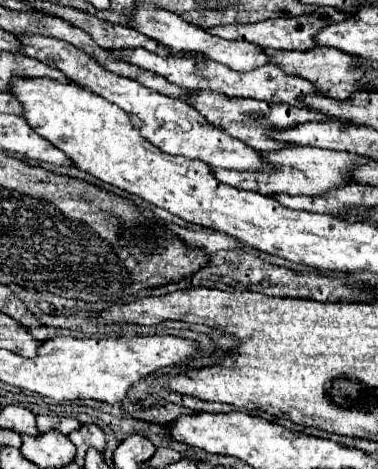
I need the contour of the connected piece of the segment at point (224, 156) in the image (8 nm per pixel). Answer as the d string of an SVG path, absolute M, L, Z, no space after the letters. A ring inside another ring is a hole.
M19 35L19 43L21 43L19 49L23 55L35 57L47 63L49 67L59 69L73 83L91 89L93 93L105 97L109 103L123 107L123 111L137 121L141 135L161 151L169 155L199 159L213 169L223 167L223 169L235 169L235 171L255 171L255 169L267 167L267 163L263 163L263 159L255 149L247 147L239 139L231 139L227 133L219 131L217 127L211 127L211 123L207 123L203 115L199 115L199 111L195 111L185 101L151 91L143 87L139 81L115 75L103 69L99 63L95 63L95 59L91 59L89 55L83 55L83 51L79 51L77 47L71 47L69 43L63 43L59 39L51 39L45 35Z

